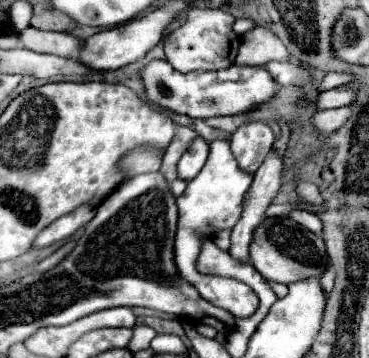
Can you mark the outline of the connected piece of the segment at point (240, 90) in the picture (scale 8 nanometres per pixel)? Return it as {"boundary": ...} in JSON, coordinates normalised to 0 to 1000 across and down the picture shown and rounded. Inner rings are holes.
{"boundary":[[[415,168],[382,201],[393,251],[409,291],[469,307],[480,318],[501,318],[518,330],[572,330],[572,324],[631,324],[664,318],[729,279],[740,279],[756,257],[756,235],[713,184],[648,184],[631,179],[610,196],[588,201],[512,201],[491,207],[447,168]]]}

